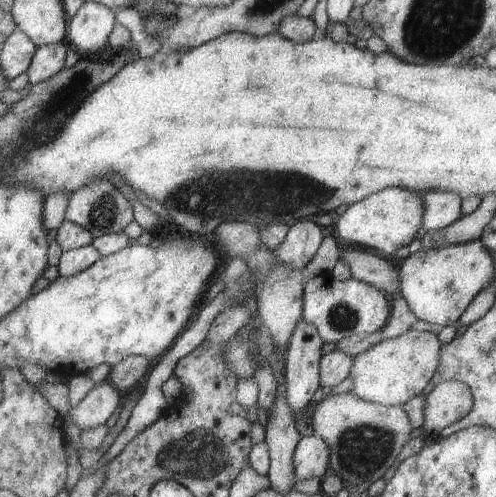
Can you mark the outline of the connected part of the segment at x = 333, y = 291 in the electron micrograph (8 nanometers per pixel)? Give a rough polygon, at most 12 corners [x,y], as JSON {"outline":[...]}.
{"outline":[[305,283],[303,318],[323,342],[374,334],[392,314],[370,284]]}

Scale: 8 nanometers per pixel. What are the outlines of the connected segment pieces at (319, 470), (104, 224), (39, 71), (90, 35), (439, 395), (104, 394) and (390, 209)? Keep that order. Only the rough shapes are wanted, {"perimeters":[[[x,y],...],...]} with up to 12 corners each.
{"perimeters":[[[301,438],[294,452],[296,481],[325,477],[324,438]],[[96,178],[72,194],[67,219],[94,237],[122,233],[134,209]],[[67,41],[39,48],[28,73],[30,84],[66,69]],[[96,2],[70,18],[67,41],[79,54],[102,51],[116,26],[114,10]],[[441,381],[426,395],[423,436],[438,436],[472,406],[464,382]],[[90,383],[84,402],[70,410],[83,432],[105,424],[120,406],[118,389]],[[388,188],[346,207],[341,245],[393,260],[422,228],[424,202]]]}

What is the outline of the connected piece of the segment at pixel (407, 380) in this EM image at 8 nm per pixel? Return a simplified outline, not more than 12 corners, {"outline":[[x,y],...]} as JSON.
{"outline":[[410,329],[352,358],[350,392],[403,406],[438,369],[440,340]]}

